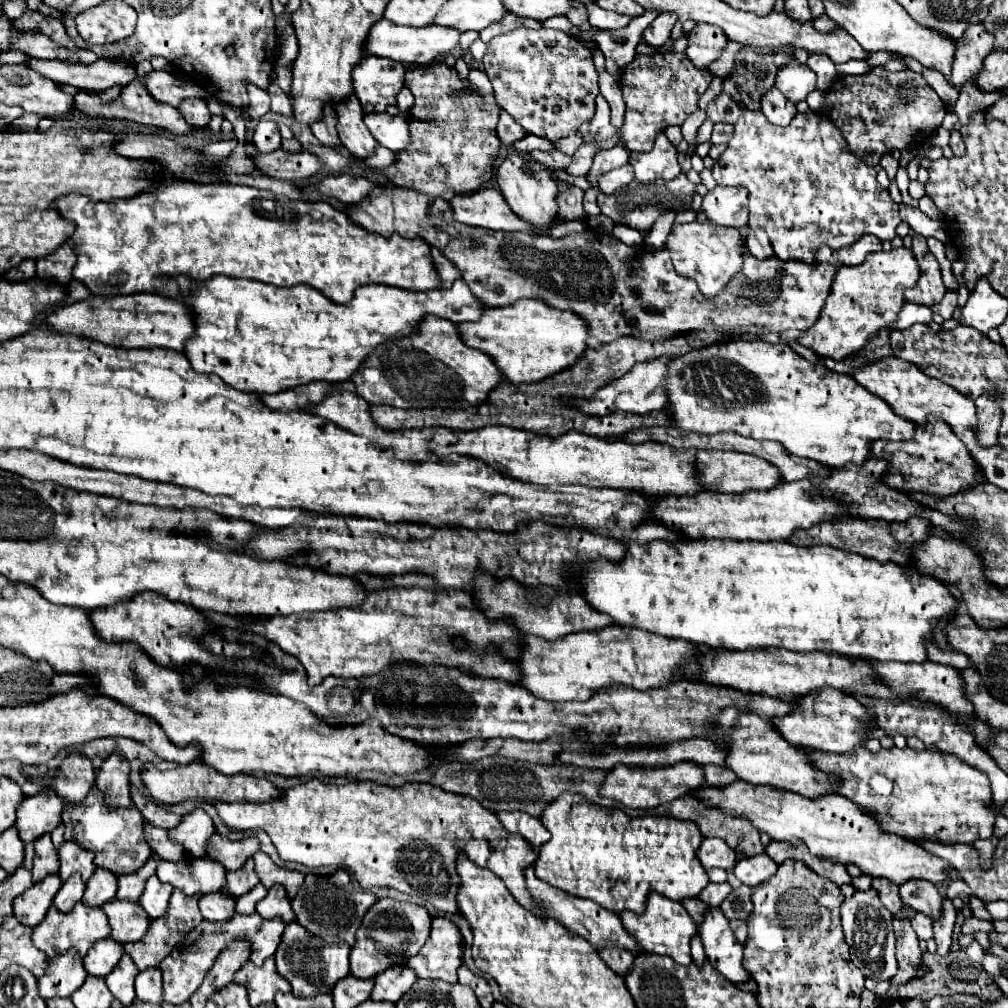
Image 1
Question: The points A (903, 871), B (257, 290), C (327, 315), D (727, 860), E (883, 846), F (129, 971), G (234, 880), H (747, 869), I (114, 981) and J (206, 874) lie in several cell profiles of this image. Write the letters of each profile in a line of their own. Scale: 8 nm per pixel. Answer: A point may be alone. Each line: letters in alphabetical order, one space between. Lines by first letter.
A E
B C
D
F I
G
H
J

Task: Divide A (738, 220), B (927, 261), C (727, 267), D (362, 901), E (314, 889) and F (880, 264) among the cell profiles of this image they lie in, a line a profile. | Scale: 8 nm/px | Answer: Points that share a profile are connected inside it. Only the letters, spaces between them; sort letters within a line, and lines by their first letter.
A
B
C
D E
F

